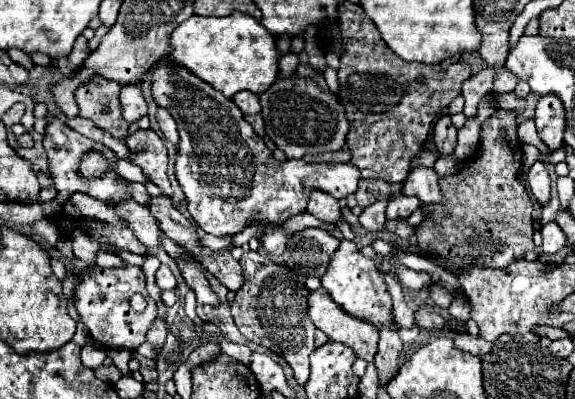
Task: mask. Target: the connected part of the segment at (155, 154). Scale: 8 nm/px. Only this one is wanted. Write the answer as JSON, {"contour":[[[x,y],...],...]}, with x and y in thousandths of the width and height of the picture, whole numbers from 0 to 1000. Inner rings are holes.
{"contour":[[[242,323],[238,333],[217,348],[217,363],[228,378],[224,404],[238,414],[249,429],[249,439],[280,474],[280,489],[297,499],[301,479],[290,449],[290,368],[283,348],[263,323]]]}

